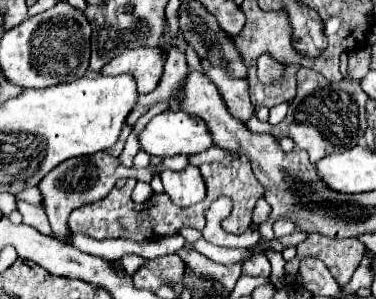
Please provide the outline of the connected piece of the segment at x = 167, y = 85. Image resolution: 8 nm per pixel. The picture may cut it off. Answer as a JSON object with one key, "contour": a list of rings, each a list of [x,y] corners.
{"contour":[[[173,47],[173,49],[169,51],[169,55],[167,55],[165,73],[163,73],[157,89],[151,91],[151,93],[147,93],[147,95],[141,95],[141,97],[139,97],[139,103],[137,103],[135,111],[131,111],[127,123],[129,123],[129,125],[135,125],[141,115],[145,115],[153,105],[157,105],[157,103],[161,103],[161,101],[169,103],[171,107],[177,105],[179,95],[181,95],[181,91],[183,91],[183,85],[185,85],[185,79],[189,77],[189,73],[191,73],[191,71],[189,71],[189,65],[187,65],[187,61],[185,61],[183,51],[179,51],[179,47]]]}

